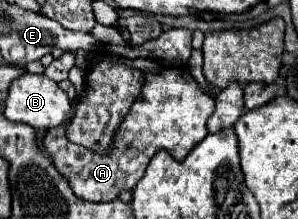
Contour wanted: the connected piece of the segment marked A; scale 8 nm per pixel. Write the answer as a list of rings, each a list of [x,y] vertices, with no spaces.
[[[162,67],[158,73],[144,73],[140,97],[118,125],[114,133],[116,139],[112,139],[110,151],[98,153],[70,143],[66,137],[66,129],[72,123],[72,117],[68,117],[60,127],[46,129],[42,137],[42,147],[52,159],[54,167],[60,171],[60,175],[70,183],[78,199],[112,201],[118,197],[120,191],[134,189],[134,185],[144,175],[148,161],[158,149],[168,149],[168,153],[176,161],[182,161],[188,155],[188,151],[208,135],[206,121],[214,113],[214,107],[214,97],[206,91],[200,91],[200,85],[194,81],[188,67]]]

